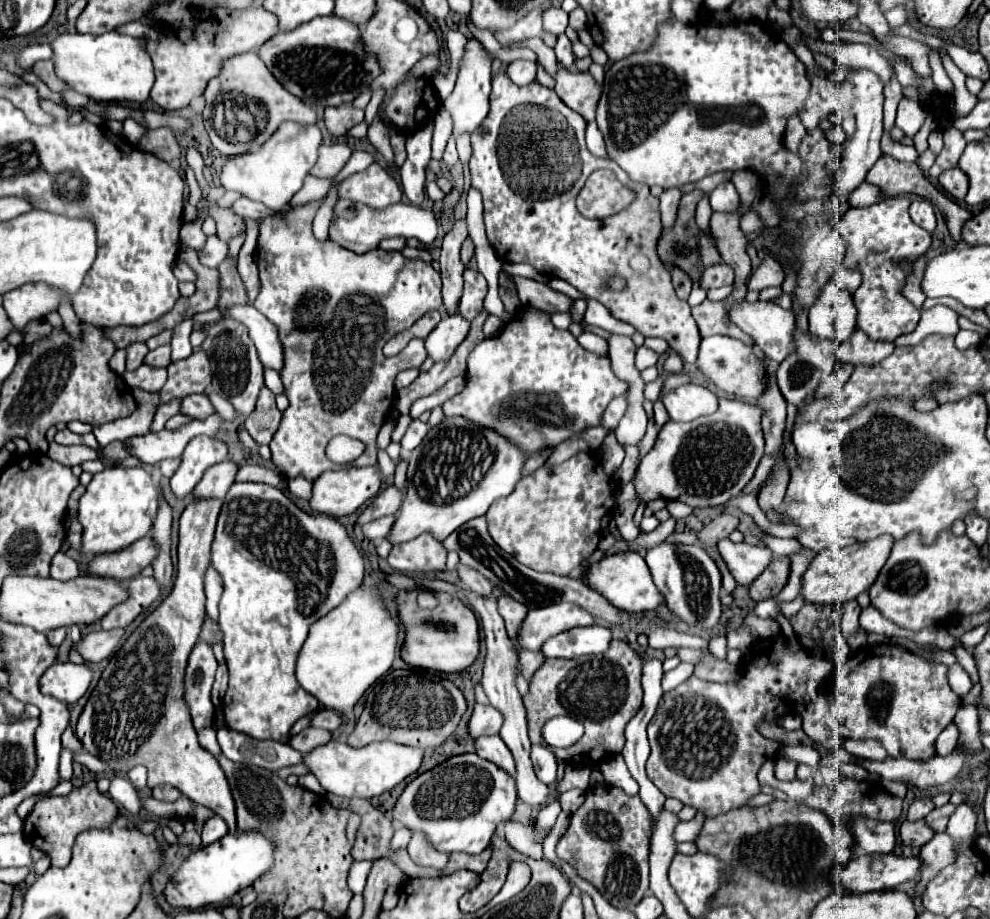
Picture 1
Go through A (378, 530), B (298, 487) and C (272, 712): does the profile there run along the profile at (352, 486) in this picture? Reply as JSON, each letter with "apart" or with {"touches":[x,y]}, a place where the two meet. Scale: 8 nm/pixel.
{"A":"apart","B":{"touches":[311,491]},"C":{"touches":[326,514]}}

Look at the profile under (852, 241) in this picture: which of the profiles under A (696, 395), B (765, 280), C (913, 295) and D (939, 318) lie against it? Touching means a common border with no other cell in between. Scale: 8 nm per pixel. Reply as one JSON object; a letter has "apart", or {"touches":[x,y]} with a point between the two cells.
{"A":"apart","B":"apart","C":{"touches":[905,282]},"D":{"touches":[910,331]}}

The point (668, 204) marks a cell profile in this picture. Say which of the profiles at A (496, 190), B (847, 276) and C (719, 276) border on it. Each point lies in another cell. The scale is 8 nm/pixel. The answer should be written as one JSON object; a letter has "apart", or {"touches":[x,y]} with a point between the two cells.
{"A":{"touches":[659,212]},"B":"apart","C":"apart"}

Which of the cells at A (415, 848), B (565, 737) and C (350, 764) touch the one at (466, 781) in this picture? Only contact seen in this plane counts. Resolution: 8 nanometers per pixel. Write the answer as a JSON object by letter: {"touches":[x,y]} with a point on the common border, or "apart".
{"A":{"touches":[430,844]},"B":"apart","C":{"touches":[409,778]}}

